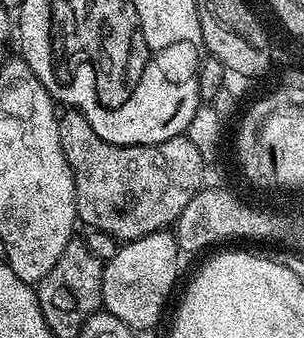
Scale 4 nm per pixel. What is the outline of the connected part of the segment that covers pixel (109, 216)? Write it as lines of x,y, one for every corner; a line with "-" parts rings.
66,110
58,118
57,124
59,125
59,145
63,145
63,157
67,157
67,165
75,181
77,217
82,224
86,223
84,225
86,228
111,233
111,237
118,241
142,239
176,224
179,213
183,213
183,209
191,201
191,196
195,194
195,189
200,188
200,181
205,175
204,165
207,161
185,135
176,135
162,143
128,147
103,141
103,137
99,137
99,133
91,129
87,117
79,111

